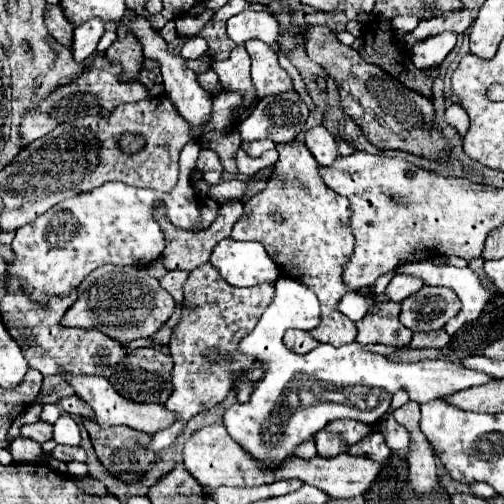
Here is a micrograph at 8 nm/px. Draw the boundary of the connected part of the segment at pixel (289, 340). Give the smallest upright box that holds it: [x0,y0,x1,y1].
[284,330,318,354]

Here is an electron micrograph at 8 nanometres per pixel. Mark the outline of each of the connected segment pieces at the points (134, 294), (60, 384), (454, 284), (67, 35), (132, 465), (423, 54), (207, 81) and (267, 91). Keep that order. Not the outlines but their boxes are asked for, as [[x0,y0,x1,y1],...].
[[62,266,176,344],[38,376,74,404],[396,260,490,336],[44,4,74,48],[84,420,160,484],[412,32,456,70],[198,70,222,94],[244,40,294,98]]

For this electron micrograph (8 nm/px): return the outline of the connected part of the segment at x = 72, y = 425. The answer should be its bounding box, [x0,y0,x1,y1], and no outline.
[54,416,80,446]

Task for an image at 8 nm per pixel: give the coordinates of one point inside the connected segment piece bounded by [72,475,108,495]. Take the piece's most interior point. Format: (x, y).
(87, 483)

